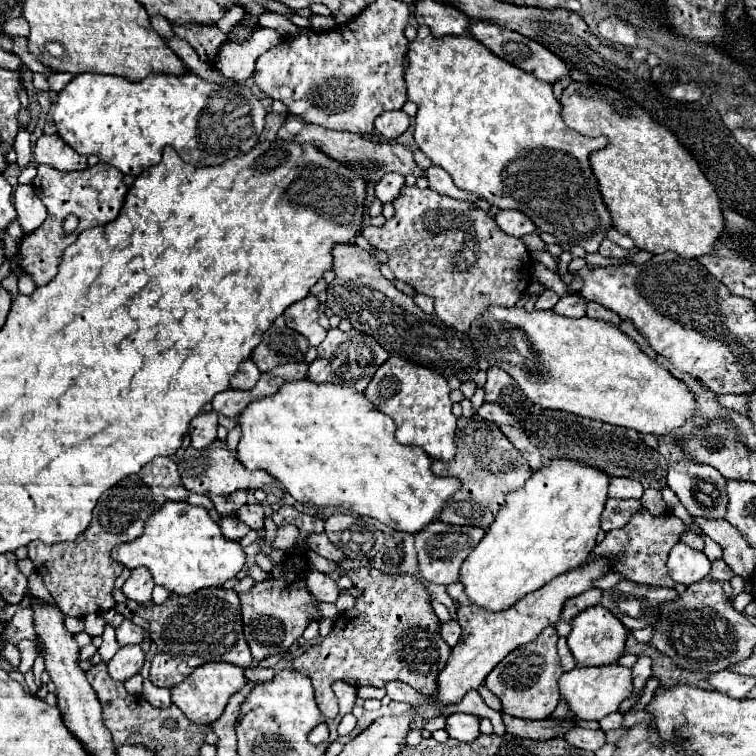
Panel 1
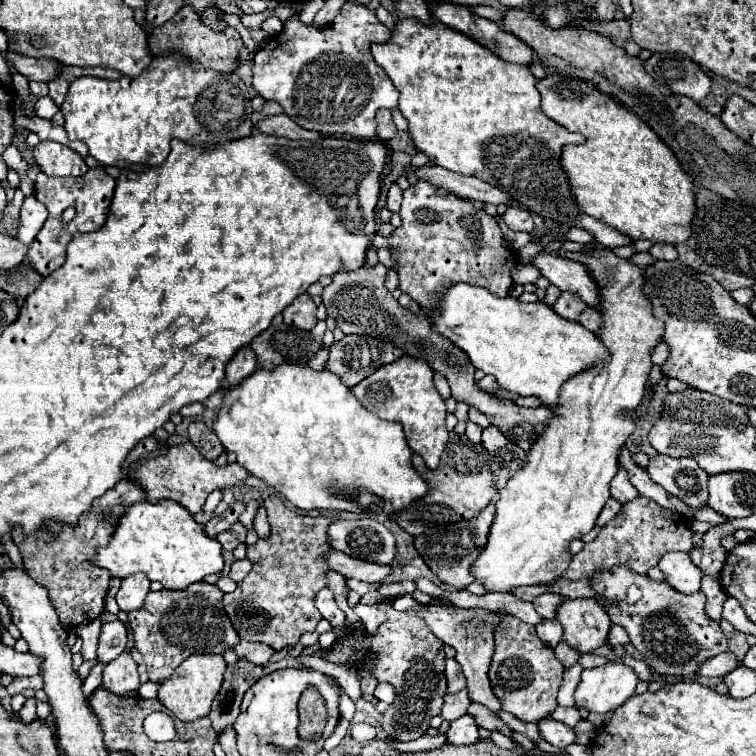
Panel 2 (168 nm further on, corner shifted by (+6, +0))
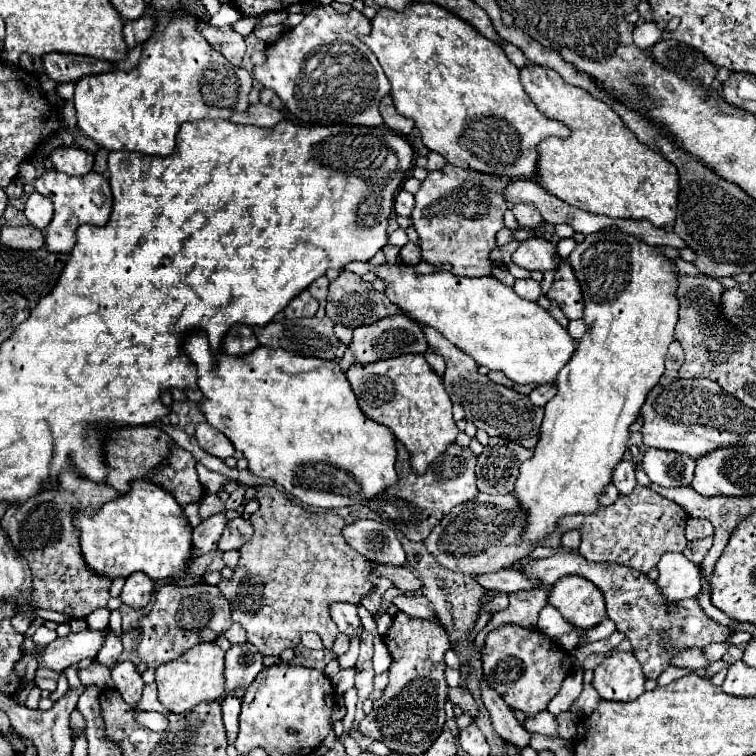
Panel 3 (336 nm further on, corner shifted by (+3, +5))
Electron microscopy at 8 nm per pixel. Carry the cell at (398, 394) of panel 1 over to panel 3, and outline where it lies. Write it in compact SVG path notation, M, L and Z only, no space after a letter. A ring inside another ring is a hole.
M403 354L371 364L351 364L347 380L357 396L359 408L369 420L387 426L393 436L403 442L411 456L411 470L421 474L443 454L457 438L459 430L451 416L451 400L441 378L431 370L421 354Z

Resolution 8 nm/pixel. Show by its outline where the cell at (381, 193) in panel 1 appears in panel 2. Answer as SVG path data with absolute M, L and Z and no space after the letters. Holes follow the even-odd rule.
M392 183L388 193L386 193L386 209L388 211L398 211L400 209L400 201L402 201L402 189L396 183Z

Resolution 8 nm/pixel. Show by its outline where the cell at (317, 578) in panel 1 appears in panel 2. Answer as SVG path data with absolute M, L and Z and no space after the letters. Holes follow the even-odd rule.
M328 587L320 589L314 601L316 601L316 607L322 613L322 617L328 619L332 623L332 627L344 627L346 615L344 615L344 611L338 609L338 605L334 601L334 595L332 595L332 591Z

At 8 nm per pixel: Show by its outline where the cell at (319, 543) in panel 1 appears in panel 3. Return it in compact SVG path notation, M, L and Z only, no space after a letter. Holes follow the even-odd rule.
M375 564L373 572L391 578L393 584L395 584L397 588L405 590L405 592L417 592L417 590L421 588L421 580L419 580L409 568L403 568L403 566L389 568L389 566L379 566L379 564Z

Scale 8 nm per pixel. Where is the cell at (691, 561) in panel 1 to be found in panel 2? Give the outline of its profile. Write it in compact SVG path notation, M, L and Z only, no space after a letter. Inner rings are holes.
M666 553L658 567L664 573L666 583L670 583L676 591L688 595L700 589L702 571L692 563L688 553Z

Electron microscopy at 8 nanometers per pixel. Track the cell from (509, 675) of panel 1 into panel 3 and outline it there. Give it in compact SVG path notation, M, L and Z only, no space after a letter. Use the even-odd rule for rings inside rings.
M503 624L491 630L485 638L485 646L481 650L483 678L487 686L507 702L509 708L521 710L525 716L535 716L559 694L561 682L571 670L571 664L563 666L565 658L567 654L547 634L515 624Z

